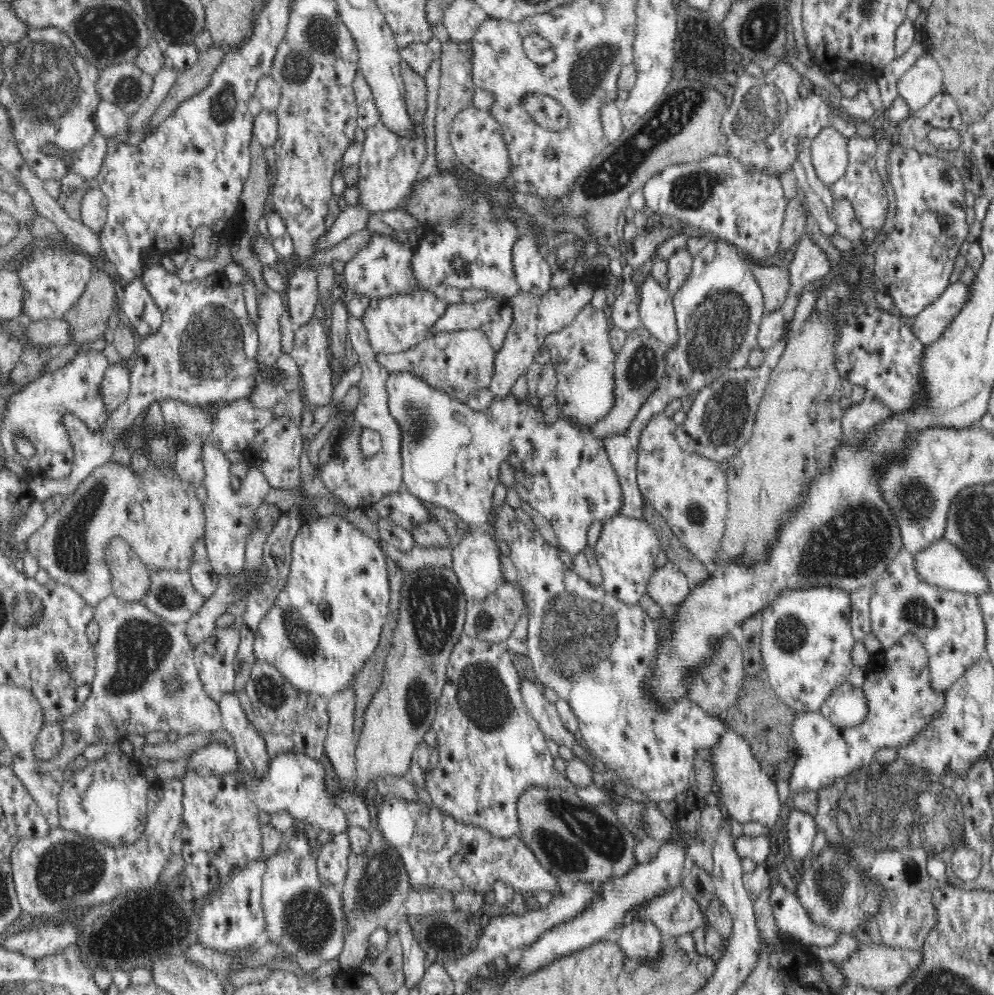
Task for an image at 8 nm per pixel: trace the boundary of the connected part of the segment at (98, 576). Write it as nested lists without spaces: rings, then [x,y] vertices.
[[[108,461],[85,478],[76,492],[63,500],[61,507],[48,516],[45,524],[27,538],[19,550],[36,558],[39,568],[47,571],[50,580],[71,586],[95,607],[112,593],[112,571],[104,558],[104,550],[112,538],[124,539],[150,571],[188,571],[194,562],[195,542],[205,536],[206,530],[203,501],[196,497],[194,490],[194,486],[180,480],[174,472],[161,472],[159,466],[152,464],[147,470],[132,470],[128,464]]]

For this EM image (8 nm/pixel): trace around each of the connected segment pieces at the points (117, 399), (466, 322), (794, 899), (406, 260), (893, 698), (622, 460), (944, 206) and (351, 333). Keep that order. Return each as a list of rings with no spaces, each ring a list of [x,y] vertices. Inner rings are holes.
[[[123,362],[109,365],[101,385],[104,408],[112,412],[126,400],[131,388],[128,365]]]
[[[489,296],[486,300],[472,302],[472,304],[450,304],[447,306],[446,313],[428,331],[430,331],[430,334],[436,334],[436,332],[444,333],[446,331],[480,329],[482,332],[486,333],[493,349],[498,352],[502,344],[504,344],[504,338],[512,322],[513,313],[510,300]]]
[[[772,881],[770,885],[769,905],[772,907],[775,924],[781,932],[787,933],[803,945],[829,947],[836,942],[837,932],[814,924],[797,893],[790,892],[776,881]]]
[[[373,233],[371,242],[363,250],[360,250],[354,258],[346,262],[342,279],[352,294],[358,293],[371,300],[422,290],[422,285],[418,285],[414,271],[412,271],[414,251],[410,242],[403,236],[393,239]]]
[[[907,632],[890,650],[880,650],[871,654],[865,668],[865,681],[861,688],[868,701],[869,714],[859,726],[839,727],[827,720],[821,711],[796,714],[791,730],[799,756],[790,778],[791,794],[818,791],[820,788],[828,787],[837,779],[843,778],[844,775],[851,774],[852,771],[870,766],[876,761],[875,754],[880,749],[900,748],[904,744],[910,744],[912,739],[916,738],[934,720],[934,716],[942,714],[946,691],[936,691],[931,685],[929,661],[930,655],[926,646],[918,640],[915,634]]]
[[[715,239],[693,258],[691,274],[672,298],[679,339],[675,347],[667,349],[664,378],[640,407],[626,434],[601,439],[622,487],[624,504],[619,515],[632,519],[645,520],[644,499],[637,483],[636,470],[636,448],[642,430],[650,418],[666,410],[674,398],[693,397],[724,372],[748,367],[749,354],[758,346],[757,334],[766,316],[763,292],[753,276],[750,259],[740,254],[732,244],[715,242]]]
[[[894,145],[887,158],[887,172],[896,196],[896,214],[894,228],[874,252],[874,268],[870,273],[880,279],[887,294],[894,300],[894,311],[910,320],[924,308],[932,305],[950,285],[956,257],[969,234],[970,225],[966,221],[966,198],[964,181],[960,171],[950,165],[950,156],[939,158],[921,153],[905,145]]]
[[[350,315],[347,320],[347,334],[349,347],[354,348],[362,368],[362,380],[359,383],[359,401],[353,412],[352,426],[355,429],[370,429],[380,433],[381,448],[370,458],[363,458],[359,452],[359,441],[355,439],[352,427],[345,438],[337,442],[333,448],[330,461],[318,466],[318,473],[324,479],[324,484],[338,499],[350,507],[369,508],[380,501],[384,496],[403,489],[402,457],[400,442],[402,442],[402,429],[392,418],[388,409],[387,380],[389,372],[375,359],[375,352],[371,347],[363,320]]]

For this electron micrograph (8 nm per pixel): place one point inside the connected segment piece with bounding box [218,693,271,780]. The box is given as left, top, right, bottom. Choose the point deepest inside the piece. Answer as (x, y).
(249, 744)

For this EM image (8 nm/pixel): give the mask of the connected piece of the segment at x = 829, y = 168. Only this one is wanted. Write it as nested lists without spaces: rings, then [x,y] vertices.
[[[826,126],[811,142],[811,157],[818,178],[832,186],[846,174],[849,165],[847,139],[835,128]]]

